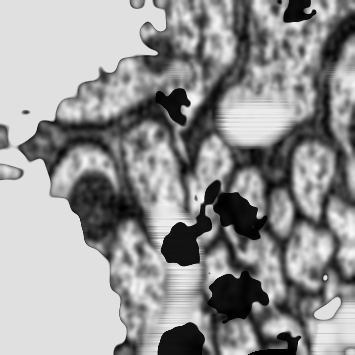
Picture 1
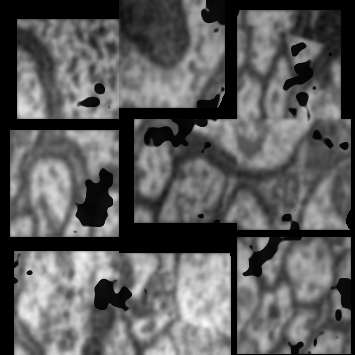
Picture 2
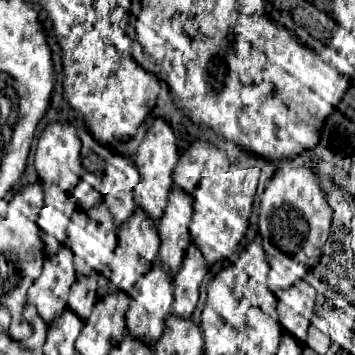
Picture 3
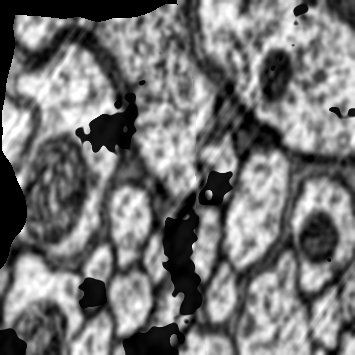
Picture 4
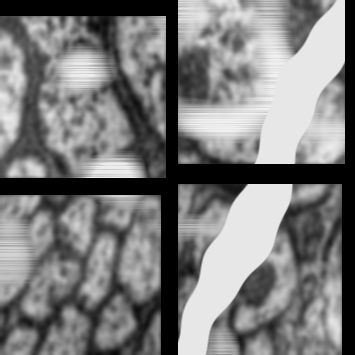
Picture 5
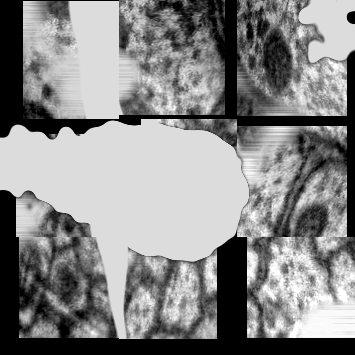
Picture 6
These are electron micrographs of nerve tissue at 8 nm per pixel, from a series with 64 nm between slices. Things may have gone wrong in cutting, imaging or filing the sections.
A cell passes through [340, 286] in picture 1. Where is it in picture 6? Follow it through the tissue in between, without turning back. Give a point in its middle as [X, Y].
[67, 294]

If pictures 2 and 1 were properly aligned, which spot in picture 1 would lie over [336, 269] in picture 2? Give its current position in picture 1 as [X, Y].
[280, 259]

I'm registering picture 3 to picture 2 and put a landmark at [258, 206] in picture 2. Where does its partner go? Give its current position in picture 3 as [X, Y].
[314, 182]

